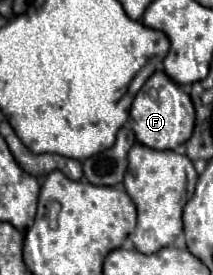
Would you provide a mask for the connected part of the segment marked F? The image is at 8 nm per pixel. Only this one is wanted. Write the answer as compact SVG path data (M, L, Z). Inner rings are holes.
M155 71L149 77L149 81L133 99L129 111L129 127L133 129L137 141L151 149L175 149L177 145L185 143L193 133L193 123L195 123L195 109L189 95L177 83L173 83L163 71ZM149 89L155 89L157 95L153 97Z

